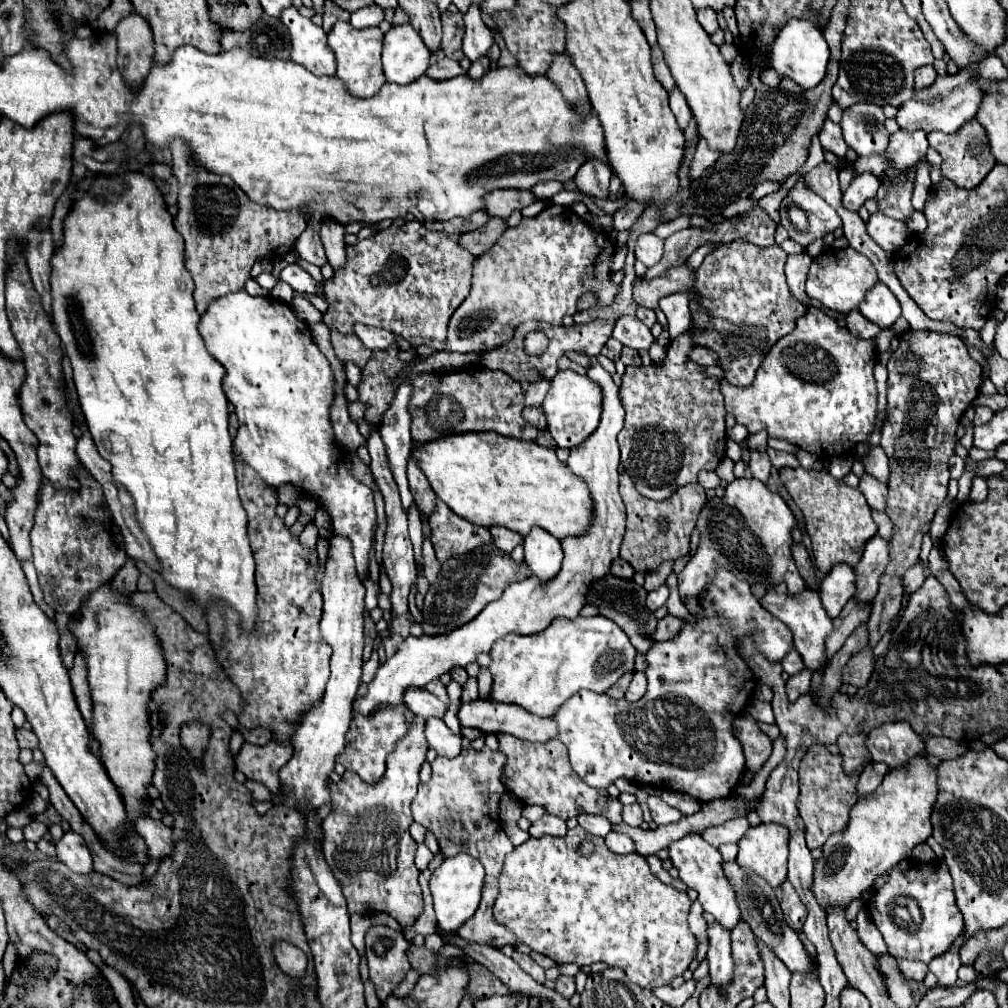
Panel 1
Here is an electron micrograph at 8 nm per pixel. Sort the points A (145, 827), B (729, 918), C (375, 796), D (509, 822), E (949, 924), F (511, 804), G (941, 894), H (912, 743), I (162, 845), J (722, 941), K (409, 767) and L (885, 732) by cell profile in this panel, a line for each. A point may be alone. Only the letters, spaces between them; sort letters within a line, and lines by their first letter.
A I
B
C K
D F
E G
H L
J

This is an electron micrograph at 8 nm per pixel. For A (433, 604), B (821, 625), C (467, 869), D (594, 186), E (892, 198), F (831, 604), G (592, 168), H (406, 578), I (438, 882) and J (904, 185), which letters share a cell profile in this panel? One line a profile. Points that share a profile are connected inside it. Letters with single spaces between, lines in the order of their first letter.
A
B
C I
D G
E J
F
H

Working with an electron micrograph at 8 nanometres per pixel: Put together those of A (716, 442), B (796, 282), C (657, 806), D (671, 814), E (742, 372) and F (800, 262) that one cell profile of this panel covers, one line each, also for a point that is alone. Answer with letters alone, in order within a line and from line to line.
A
B F
C D
E

